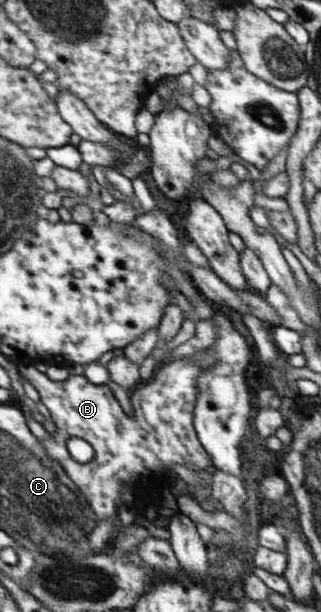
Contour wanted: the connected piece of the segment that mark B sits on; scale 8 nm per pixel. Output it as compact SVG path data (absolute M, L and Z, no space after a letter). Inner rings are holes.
M190 358L163 363L155 369L149 381L136 385L128 392L133 408L132 418L121 410L107 384L94 385L83 375L70 375L66 381L51 381L44 373L37 371L33 364L18 364L19 374L40 393L40 401L56 425L56 432L40 443L85 495L98 523L100 520L113 521L110 538L115 539L122 527L117 509L126 505L121 501L129 498L130 494L135 495L135 503L130 505L133 510L153 505L160 515L161 490L163 486L172 485L173 465L185 465L196 472L213 470L210 456L197 438L193 426L192 411L196 406L196 395L199 394L196 378L201 367L192 363ZM70 437L80 437L90 443L94 449L91 461L81 464L70 456L66 448L66 441ZM160 477L164 477L165 483L157 480Z

